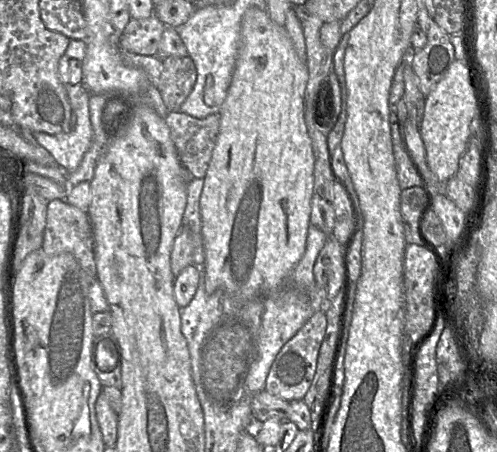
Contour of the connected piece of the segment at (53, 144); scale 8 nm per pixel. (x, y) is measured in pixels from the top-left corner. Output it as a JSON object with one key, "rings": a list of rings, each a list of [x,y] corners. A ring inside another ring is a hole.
{"rings":[[[82,83],[65,84],[71,106],[70,130],[55,135],[33,132],[37,142],[66,172],[77,169],[91,145],[94,130],[91,125],[88,100],[90,93]]]}

